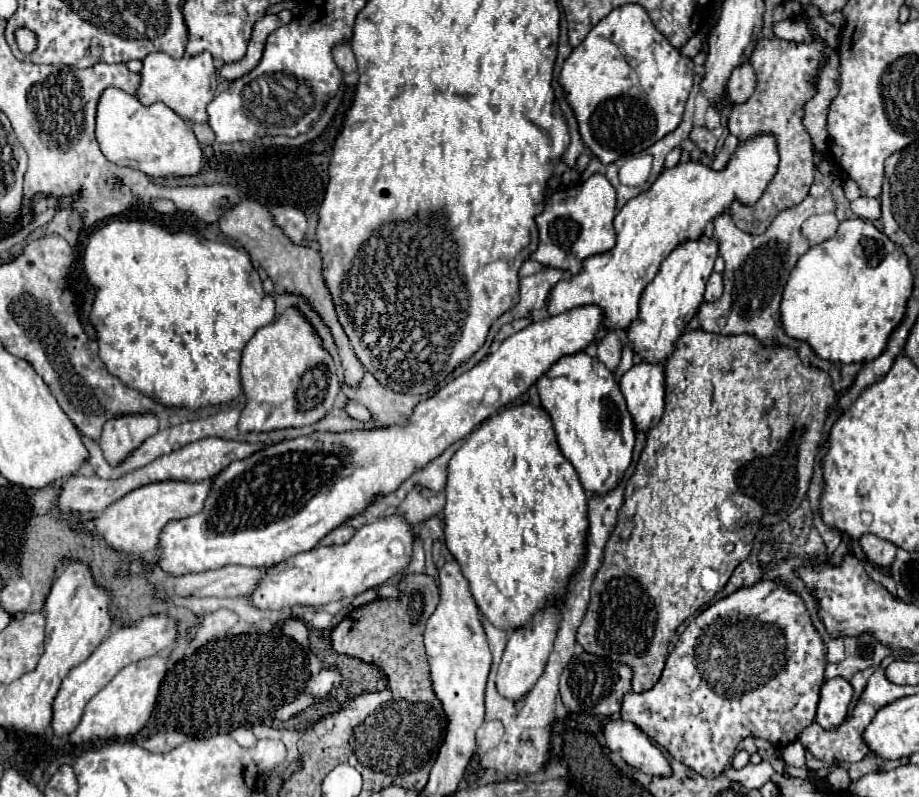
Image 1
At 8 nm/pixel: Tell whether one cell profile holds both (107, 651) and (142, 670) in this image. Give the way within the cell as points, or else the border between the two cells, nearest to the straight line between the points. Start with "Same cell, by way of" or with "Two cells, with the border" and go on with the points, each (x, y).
Two cells, with the border (77, 725), (79, 725), (79, 721), (81, 721), (83, 716), (85, 705), (103, 687), (106, 687), (121, 669), (124, 669), (131, 663), (167, 653)

